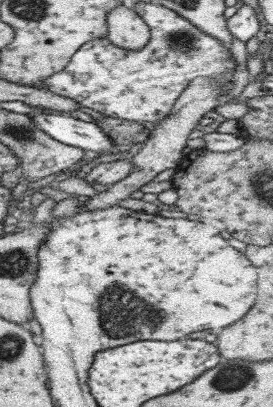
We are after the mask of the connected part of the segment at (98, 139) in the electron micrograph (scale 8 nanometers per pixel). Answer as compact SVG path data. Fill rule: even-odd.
M30 112L28 116L40 130L56 141L98 154L115 152L116 145L94 122L84 123L68 114L55 112L50 115Z

